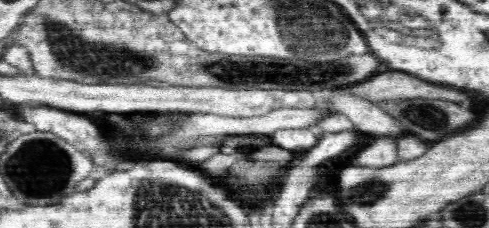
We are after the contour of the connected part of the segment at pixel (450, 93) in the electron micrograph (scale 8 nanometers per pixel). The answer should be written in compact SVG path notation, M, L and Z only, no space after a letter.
M398 72L379 74L378 78L372 78L370 82L362 82L362 86L350 88L350 92L360 98L366 98L370 102L406 100L406 98L454 102L454 94L458 94L458 102L460 102L460 90L450 90L444 86L430 86L428 82L422 82L410 74L398 74Z

